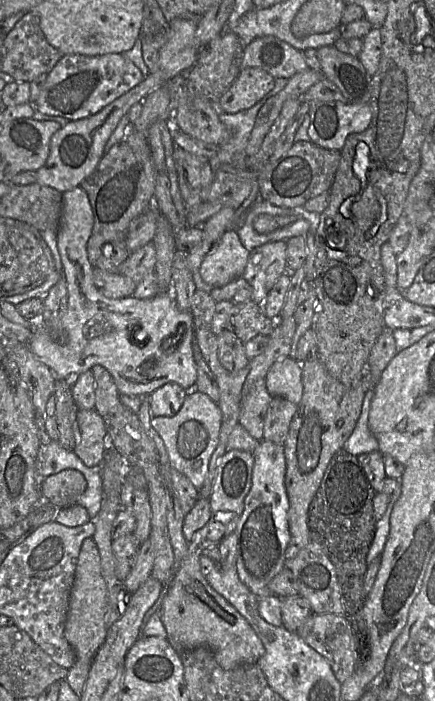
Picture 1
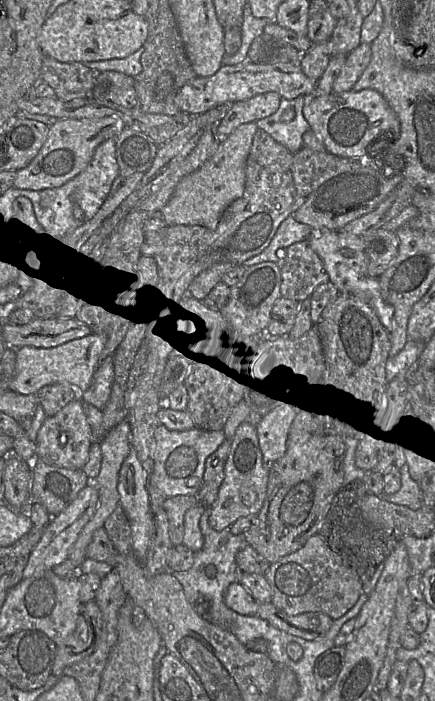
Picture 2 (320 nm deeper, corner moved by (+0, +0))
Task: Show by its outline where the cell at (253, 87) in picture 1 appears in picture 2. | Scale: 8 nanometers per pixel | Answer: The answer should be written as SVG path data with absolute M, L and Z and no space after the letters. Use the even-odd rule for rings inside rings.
M267 92L232 103L217 124L219 143L241 124L256 122L274 114L279 107L280 99L278 93Z

